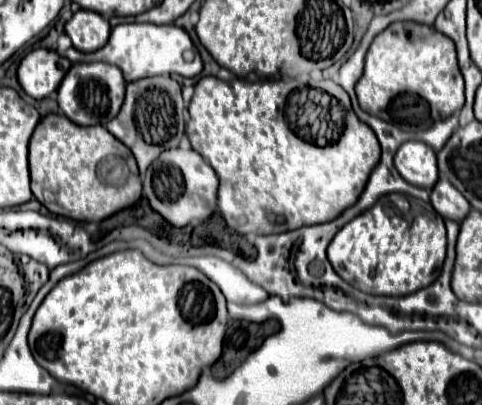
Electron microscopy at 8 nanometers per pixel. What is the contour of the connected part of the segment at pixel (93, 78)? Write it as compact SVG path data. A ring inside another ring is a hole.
M76 63L58 87L58 105L76 125L106 125L118 115L124 103L124 91L126 81L118 67L110 63Z

